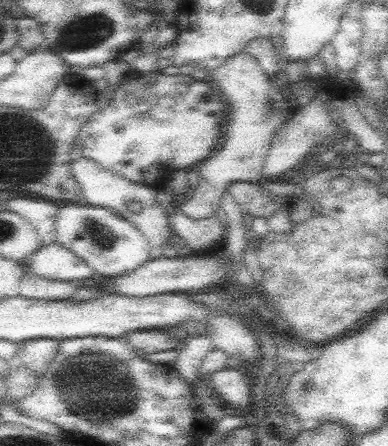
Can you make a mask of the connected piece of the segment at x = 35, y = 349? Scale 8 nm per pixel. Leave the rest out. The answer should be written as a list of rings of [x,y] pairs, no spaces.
[[[40,338],[23,342],[18,350],[22,365],[36,377],[42,377],[56,357],[60,341],[52,338]]]

